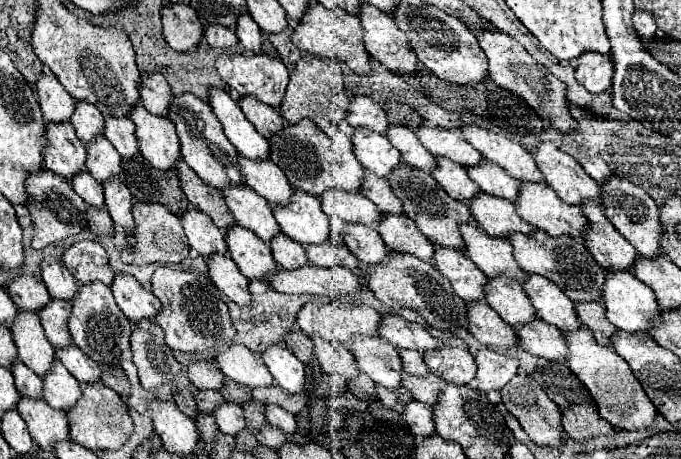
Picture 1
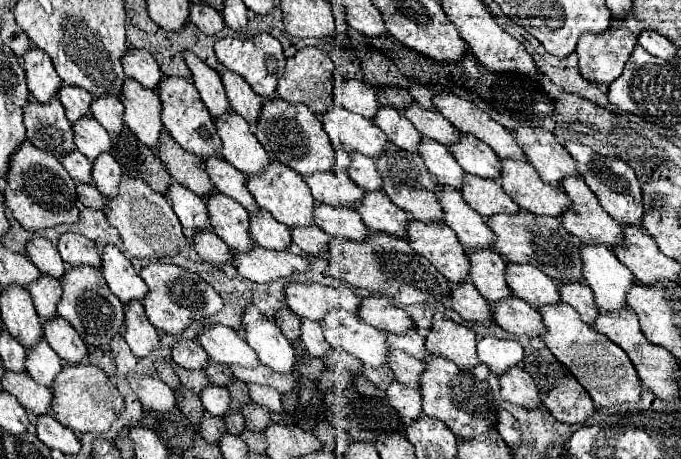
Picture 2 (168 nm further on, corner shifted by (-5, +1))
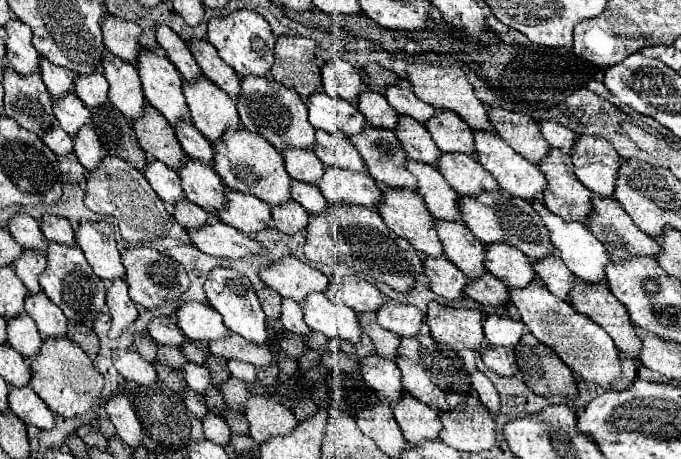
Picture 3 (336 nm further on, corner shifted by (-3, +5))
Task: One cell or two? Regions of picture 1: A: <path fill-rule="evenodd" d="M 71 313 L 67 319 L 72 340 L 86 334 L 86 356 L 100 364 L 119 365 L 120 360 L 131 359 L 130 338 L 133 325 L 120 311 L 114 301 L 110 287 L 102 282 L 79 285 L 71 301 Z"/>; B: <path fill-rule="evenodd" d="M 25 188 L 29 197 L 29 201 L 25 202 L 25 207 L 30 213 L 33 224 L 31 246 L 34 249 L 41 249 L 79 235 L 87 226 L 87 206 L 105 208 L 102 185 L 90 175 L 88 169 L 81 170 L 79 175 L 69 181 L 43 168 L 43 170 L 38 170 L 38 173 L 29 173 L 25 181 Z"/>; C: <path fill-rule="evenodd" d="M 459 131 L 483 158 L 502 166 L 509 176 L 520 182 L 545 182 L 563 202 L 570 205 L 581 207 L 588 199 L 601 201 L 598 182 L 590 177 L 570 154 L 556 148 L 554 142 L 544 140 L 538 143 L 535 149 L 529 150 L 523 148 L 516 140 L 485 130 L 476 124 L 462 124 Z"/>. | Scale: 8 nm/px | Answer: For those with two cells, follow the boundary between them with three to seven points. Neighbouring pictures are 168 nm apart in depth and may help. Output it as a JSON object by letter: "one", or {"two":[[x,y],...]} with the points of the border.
{"A":"one","B":{"two":[[71,181],[71,187],[87,205]]},"C":{"two":[[532,150],[530,155],[545,181]]}}

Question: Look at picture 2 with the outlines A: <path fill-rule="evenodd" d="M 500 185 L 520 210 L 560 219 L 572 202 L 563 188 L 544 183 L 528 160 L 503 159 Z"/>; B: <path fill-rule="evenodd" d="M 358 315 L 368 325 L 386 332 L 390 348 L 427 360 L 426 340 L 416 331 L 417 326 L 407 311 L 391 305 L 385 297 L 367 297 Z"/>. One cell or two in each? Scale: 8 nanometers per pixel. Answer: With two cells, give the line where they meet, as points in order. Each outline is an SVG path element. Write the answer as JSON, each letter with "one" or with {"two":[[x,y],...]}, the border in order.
{"A":"one","B":{"two":[[415,330],[406,332],[403,335],[393,332],[387,334]]}}

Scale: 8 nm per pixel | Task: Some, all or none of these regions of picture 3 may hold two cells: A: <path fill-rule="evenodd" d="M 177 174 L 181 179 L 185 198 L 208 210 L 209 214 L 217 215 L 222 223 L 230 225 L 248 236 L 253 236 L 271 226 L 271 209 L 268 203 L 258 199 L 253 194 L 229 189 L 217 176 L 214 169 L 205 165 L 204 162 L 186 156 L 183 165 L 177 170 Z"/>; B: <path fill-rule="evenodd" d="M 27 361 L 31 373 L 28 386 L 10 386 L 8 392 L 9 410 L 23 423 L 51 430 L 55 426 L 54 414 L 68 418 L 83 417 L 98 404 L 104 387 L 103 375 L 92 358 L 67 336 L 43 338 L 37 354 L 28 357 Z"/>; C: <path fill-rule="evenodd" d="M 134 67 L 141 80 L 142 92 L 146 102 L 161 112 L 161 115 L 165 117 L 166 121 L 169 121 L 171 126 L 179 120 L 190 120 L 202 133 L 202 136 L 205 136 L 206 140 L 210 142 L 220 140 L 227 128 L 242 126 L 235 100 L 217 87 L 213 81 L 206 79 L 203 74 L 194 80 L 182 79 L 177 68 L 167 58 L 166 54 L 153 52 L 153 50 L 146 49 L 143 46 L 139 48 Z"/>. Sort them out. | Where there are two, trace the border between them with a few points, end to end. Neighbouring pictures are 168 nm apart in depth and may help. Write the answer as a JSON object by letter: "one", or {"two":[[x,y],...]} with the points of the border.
{"A":{"two":[[228,188],[223,192],[224,204],[216,214]]},"B":{"two":[[28,385],[41,399],[54,413]]},"C":{"two":[[182,79],[181,92],[190,119]]}}

